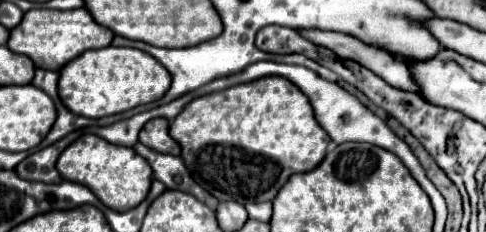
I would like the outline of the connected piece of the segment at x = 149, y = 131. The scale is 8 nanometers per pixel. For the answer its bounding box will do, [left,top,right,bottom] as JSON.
[139,118,179,156]

